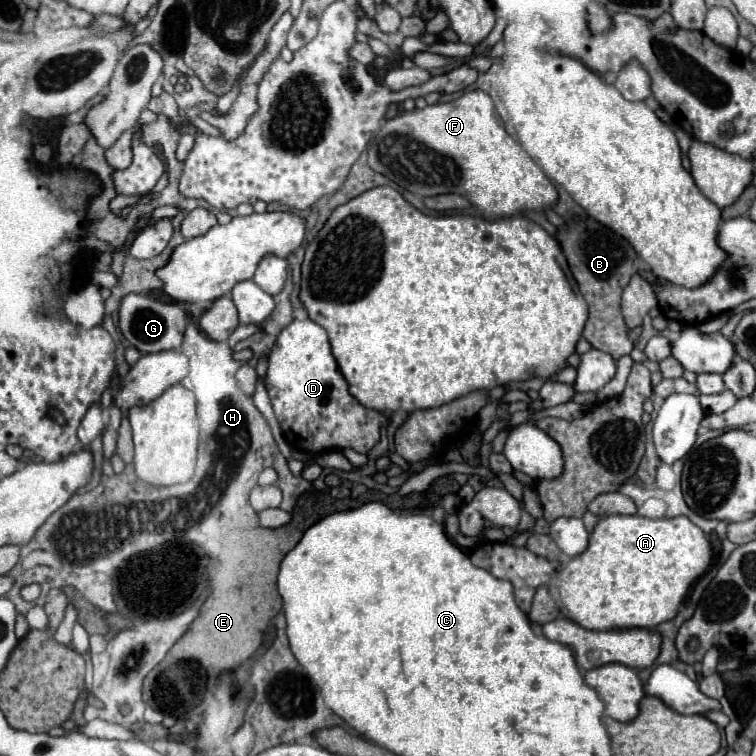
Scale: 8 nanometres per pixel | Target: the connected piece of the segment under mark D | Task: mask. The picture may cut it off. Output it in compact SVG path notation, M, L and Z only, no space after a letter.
M310 318L292 320L280 330L268 356L264 384L282 434L294 450L322 454L352 448L360 454L368 454L380 440L380 426L388 424L388 418L364 408L350 396L348 384L332 356L326 330Z

